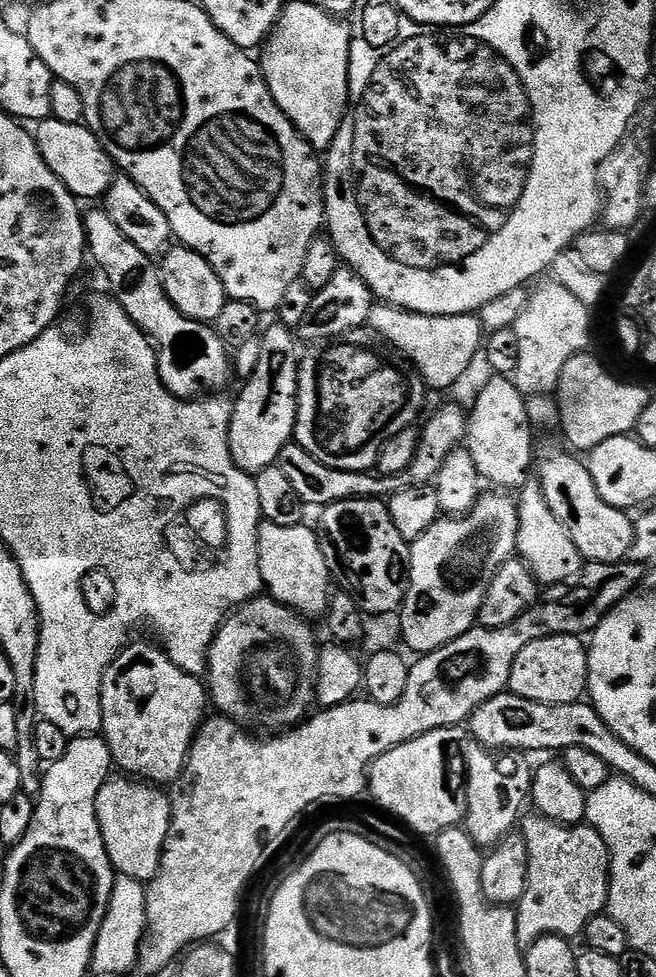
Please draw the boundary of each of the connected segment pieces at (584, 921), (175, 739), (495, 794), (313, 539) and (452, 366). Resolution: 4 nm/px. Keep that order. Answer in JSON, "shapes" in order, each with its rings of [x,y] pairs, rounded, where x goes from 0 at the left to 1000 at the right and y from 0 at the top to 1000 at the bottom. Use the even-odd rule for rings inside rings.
{"shapes":[[[[822,833],[809,834],[796,839],[805,875],[802,911],[784,926],[790,964],[799,972],[828,958],[883,959],[899,942],[925,930],[930,907],[927,867],[901,845],[861,845]]],[[[206,657],[197,658],[162,686],[162,690],[155,694],[155,706],[152,707],[155,739],[159,740],[155,753],[165,758],[175,785],[178,787],[184,786],[184,788],[181,788],[184,791],[194,792],[201,796],[212,796],[220,800],[230,800],[238,805],[255,805],[253,802],[256,801],[261,803],[264,800],[273,799],[274,793],[280,790],[280,785],[287,783],[287,774],[293,771],[293,758],[299,756],[299,750],[303,749],[305,742],[309,741],[314,736],[311,724],[319,724],[320,712],[314,707],[313,701],[306,699],[300,693],[284,690],[284,686],[273,684],[270,680],[256,672],[248,662],[239,661],[236,658],[233,659],[235,660],[206,659]]],[[[729,760],[707,767],[713,795],[710,851],[733,869],[748,869],[767,856],[782,851],[800,830],[799,823],[802,827],[806,822],[814,790],[809,785],[805,787],[799,778],[803,777],[793,772],[752,772],[736,762]]],[[[398,535],[393,547],[393,579],[399,583],[399,592],[407,609],[425,618],[448,623],[465,633],[492,632],[502,622],[502,613],[509,606],[506,585],[497,579],[497,567],[491,567],[486,548],[470,538],[424,538],[422,536]]],[[[584,309],[569,310],[559,335],[569,336],[588,351],[599,352],[616,363],[611,365],[639,381],[654,398],[692,396],[712,383],[726,363],[730,360],[733,363],[741,348],[730,322],[651,323]]]]}

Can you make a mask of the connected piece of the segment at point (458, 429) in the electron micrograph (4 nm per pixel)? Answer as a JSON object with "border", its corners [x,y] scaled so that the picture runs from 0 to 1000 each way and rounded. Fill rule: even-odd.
{"border":[[[677,418],[666,426],[652,430],[652,435],[640,442],[640,455],[631,467],[631,473],[625,473],[622,480],[610,487],[582,487],[559,483],[523,483],[509,481],[485,469],[479,469],[454,453],[439,454],[430,461],[425,469],[425,477],[436,484],[436,489],[448,496],[448,502],[463,511],[465,517],[488,516],[498,518],[512,512],[540,512],[544,510],[590,510],[599,504],[630,497],[652,497],[665,490],[665,486],[674,481],[674,475],[694,459],[709,453],[713,444],[715,423],[701,418]]]}

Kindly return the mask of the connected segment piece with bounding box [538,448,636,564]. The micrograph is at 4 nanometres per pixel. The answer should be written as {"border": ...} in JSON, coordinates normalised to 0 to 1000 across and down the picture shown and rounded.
{"border":[[[835,459],[825,463],[822,460],[820,463],[822,494],[838,522],[845,522],[845,530],[851,530],[857,538],[863,538],[869,555],[881,559],[892,574],[939,577],[945,573],[959,572],[970,541],[965,529],[953,521],[930,518],[930,514],[924,514],[918,506],[912,506],[912,497],[905,497],[905,489],[899,489],[895,474],[883,466],[866,463],[840,463]]]}

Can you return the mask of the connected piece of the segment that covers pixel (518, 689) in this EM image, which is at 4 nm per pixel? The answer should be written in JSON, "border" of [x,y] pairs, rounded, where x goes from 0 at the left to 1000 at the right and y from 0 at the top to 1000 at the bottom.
{"border":[[[883,651],[820,653],[784,673],[773,707],[828,721],[877,721],[892,711],[896,702],[896,664]]]}

